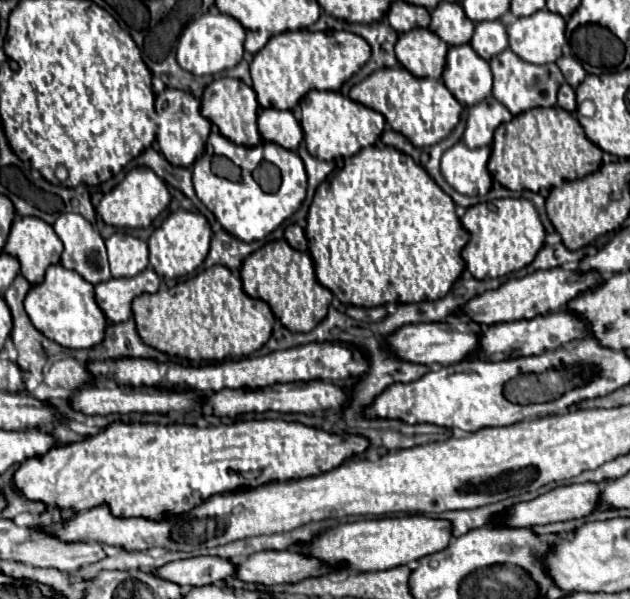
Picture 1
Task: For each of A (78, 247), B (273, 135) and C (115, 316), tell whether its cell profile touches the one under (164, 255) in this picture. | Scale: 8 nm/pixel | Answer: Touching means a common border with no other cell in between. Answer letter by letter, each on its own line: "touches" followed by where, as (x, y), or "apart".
A: apart
B: apart
C: touches (156, 272)

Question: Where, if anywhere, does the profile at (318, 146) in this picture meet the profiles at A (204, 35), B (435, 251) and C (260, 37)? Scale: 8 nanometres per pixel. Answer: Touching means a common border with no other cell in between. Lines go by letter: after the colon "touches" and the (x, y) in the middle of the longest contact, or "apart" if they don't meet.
A: apart
B: touches (358, 152)
C: apart

